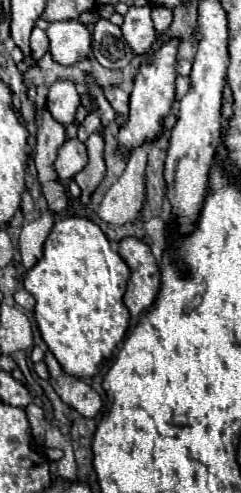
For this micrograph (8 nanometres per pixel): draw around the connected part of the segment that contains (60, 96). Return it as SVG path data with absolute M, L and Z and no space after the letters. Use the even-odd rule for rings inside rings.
M54 82L48 90L46 108L56 122L62 126L70 124L76 116L76 108L80 104L80 96L72 82Z

